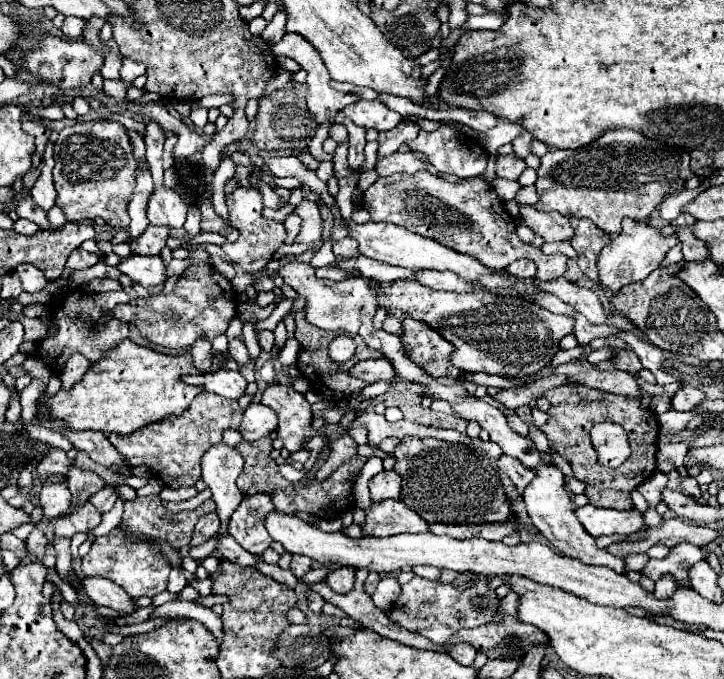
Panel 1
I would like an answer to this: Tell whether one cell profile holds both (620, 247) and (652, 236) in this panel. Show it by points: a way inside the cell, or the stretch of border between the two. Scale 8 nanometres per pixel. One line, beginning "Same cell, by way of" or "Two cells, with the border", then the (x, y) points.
Same cell, by way of (636, 245)

